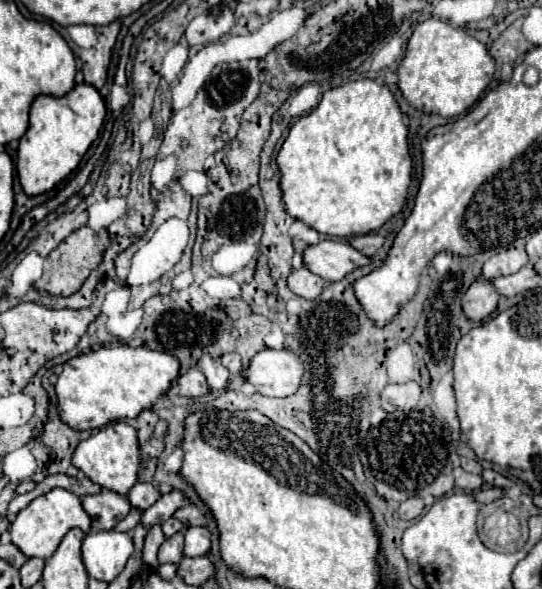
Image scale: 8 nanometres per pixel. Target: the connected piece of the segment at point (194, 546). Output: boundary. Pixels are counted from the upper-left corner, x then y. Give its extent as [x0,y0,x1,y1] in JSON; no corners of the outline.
[184,528,210,556]

